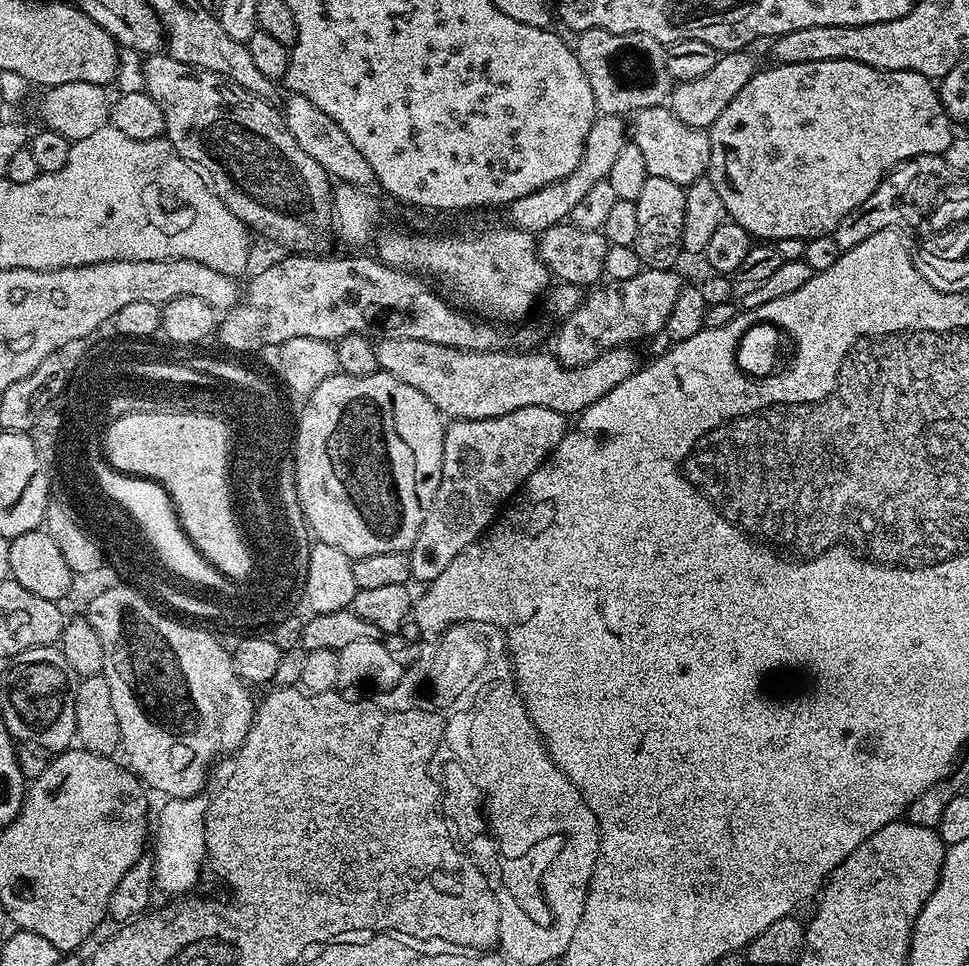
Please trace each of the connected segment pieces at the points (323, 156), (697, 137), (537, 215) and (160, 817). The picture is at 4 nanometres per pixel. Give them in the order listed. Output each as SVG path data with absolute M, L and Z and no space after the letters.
M295 94L287 98L289 100L282 104L282 115L290 134L294 134L294 142L298 142L298 146L302 146L302 150L306 150L306 154L310 154L310 158L314 158L314 162L318 162L318 166L322 166L322 170L326 170L333 181L367 189L368 183L372 184L374 180L372 167L354 147L354 142L346 138L342 126L338 126L334 118L322 114L314 102Z
M668 106L643 108L633 120L636 121L630 124L630 140L642 150L649 176L667 178L681 186L705 179L710 166L710 138L705 129L686 126Z
M597 115L590 126L590 134L586 134L586 146L582 150L582 158L578 166L566 178L554 182L550 186L542 186L542 190L534 190L534 194L526 194L514 203L507 205L507 223L523 232L539 234L550 226L565 223L571 217L574 205L594 187L594 182L607 180L610 166L614 166L614 158L618 158L618 150L626 142L626 124L619 116Z
M201 794L190 798L168 798L163 801L164 805L154 812L154 844L156 849L150 852L152 857L152 879L157 893L165 892L168 898L180 898L191 893L192 888L200 880L200 871L206 865L208 847L206 846L206 810L208 809L209 797Z

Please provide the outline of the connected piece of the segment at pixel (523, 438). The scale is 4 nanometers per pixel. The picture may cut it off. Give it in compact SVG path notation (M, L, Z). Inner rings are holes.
M526 406L510 414L481 420L452 420L444 429L442 482L438 486L438 494L414 546L408 552L412 580L421 580L421 585L426 586L431 580L438 578L438 574L442 574L442 570L446 570L446 566L450 566L450 562L454 562L454 558L458 558L458 554L466 550L466 546L489 531L502 506L507 505L523 489L530 474L534 474L534 470L552 455L569 428L569 421L560 412L546 406Z

